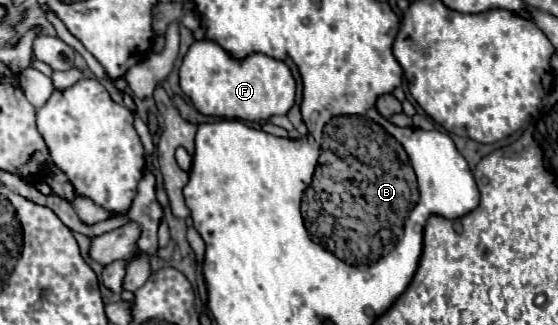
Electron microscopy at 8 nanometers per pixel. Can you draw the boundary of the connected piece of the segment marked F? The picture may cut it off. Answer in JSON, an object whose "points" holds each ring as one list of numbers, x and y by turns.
{"points":[[193,42,183,58,179,82,185,96,205,116,237,118,245,122,263,122,277,114,287,114,295,104,297,84,285,62,265,54,251,54,245,60,233,60,215,42]]}

